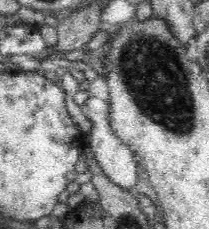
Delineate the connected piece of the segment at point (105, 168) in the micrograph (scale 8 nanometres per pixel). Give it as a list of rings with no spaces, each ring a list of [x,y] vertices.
[[[91,95],[90,99],[87,100],[85,106],[82,108],[82,111],[92,123],[88,136],[90,150],[94,152],[95,160],[97,160],[103,176],[125,191],[136,192],[136,184],[138,183],[136,166],[139,163],[133,160],[134,152],[119,140],[118,135],[115,134],[114,127],[111,126],[110,103],[105,99]]]

